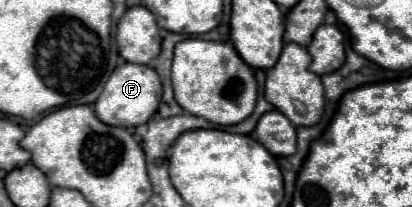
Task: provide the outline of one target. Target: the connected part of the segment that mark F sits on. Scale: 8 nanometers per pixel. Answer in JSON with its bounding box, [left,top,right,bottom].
[95,63,161,127]

